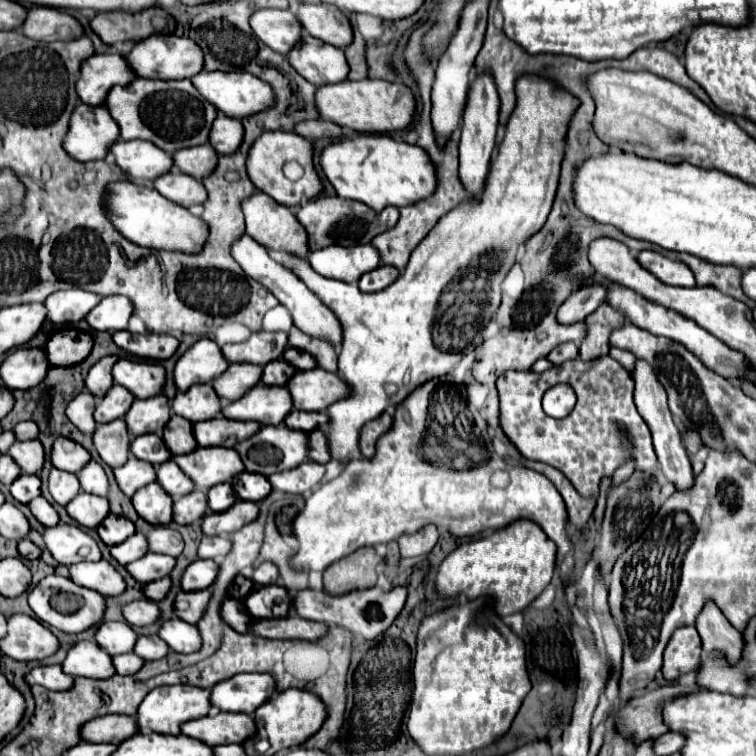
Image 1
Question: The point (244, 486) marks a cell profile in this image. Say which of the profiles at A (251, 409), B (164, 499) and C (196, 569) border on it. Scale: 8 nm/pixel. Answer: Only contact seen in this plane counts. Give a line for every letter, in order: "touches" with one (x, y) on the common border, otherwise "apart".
A: apart
B: apart
C: apart

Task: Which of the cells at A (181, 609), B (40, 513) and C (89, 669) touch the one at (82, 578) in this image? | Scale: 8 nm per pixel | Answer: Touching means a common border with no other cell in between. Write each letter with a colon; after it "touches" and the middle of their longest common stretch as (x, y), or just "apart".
A: apart
B: apart
C: apart

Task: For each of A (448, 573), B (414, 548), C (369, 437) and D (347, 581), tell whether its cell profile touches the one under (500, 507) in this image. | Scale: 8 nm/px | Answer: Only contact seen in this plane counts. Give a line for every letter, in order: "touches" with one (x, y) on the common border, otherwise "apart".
A: touches (533, 522)
B: touches (418, 530)
C: touches (381, 435)
D: touches (349, 555)

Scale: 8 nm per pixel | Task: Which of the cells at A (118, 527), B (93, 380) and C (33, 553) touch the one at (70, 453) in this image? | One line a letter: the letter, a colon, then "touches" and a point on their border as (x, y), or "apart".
A: apart
B: apart
C: apart

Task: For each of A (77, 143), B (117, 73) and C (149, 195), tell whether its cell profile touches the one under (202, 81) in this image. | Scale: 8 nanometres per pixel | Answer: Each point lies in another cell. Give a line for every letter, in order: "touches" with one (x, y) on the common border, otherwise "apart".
A: apart
B: apart
C: apart

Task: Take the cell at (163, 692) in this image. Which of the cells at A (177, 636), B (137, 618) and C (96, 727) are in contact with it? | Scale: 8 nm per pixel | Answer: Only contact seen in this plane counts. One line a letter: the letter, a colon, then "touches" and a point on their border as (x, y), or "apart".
A: apart
B: apart
C: touches (137, 723)

